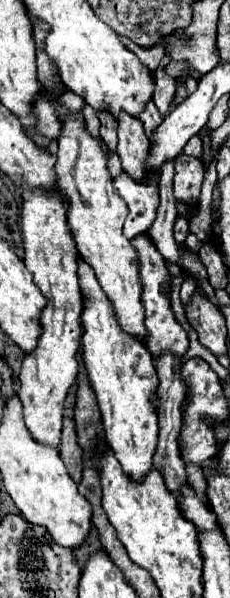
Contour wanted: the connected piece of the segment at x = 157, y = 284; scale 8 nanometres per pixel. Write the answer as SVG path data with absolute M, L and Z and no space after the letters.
M141 234L131 240L133 246L139 250L141 262L141 278L143 278L143 306L145 306L145 326L147 326L147 346L151 348L153 356L163 354L163 350L175 350L177 354L185 354L189 348L187 332L175 320L169 304L169 290L171 290L171 274L167 272L163 256L157 252L155 244L147 234Z

